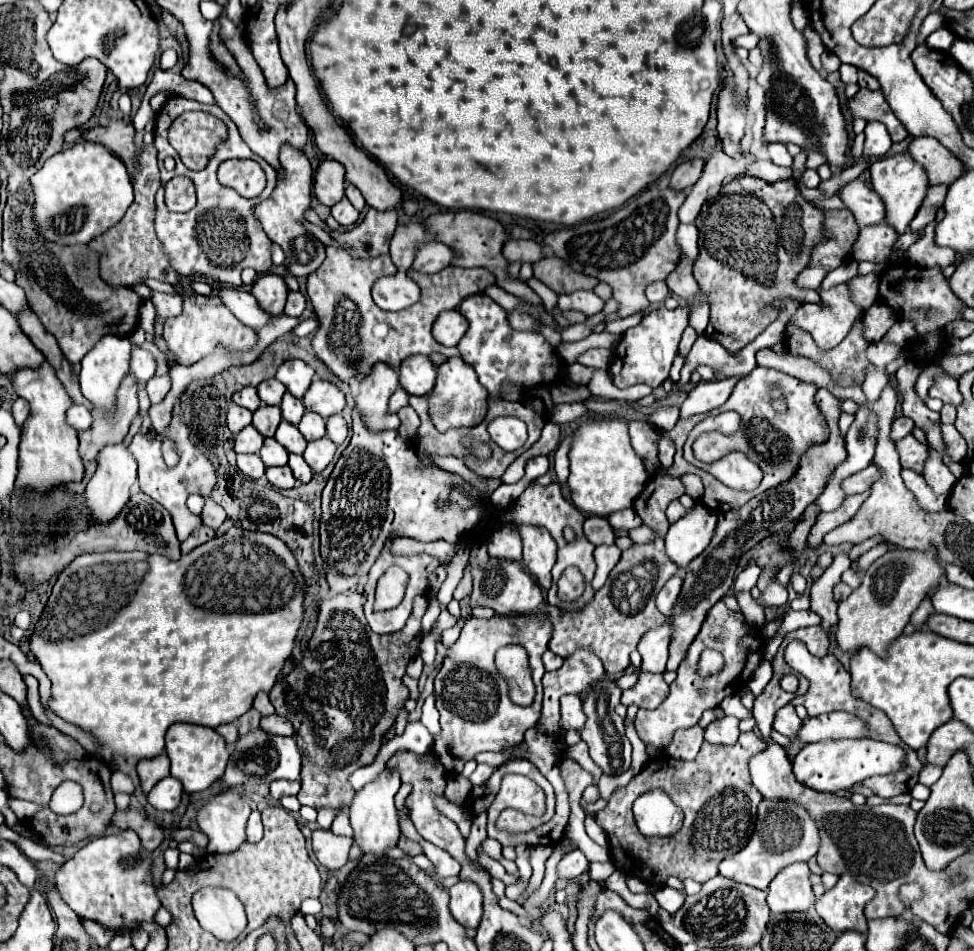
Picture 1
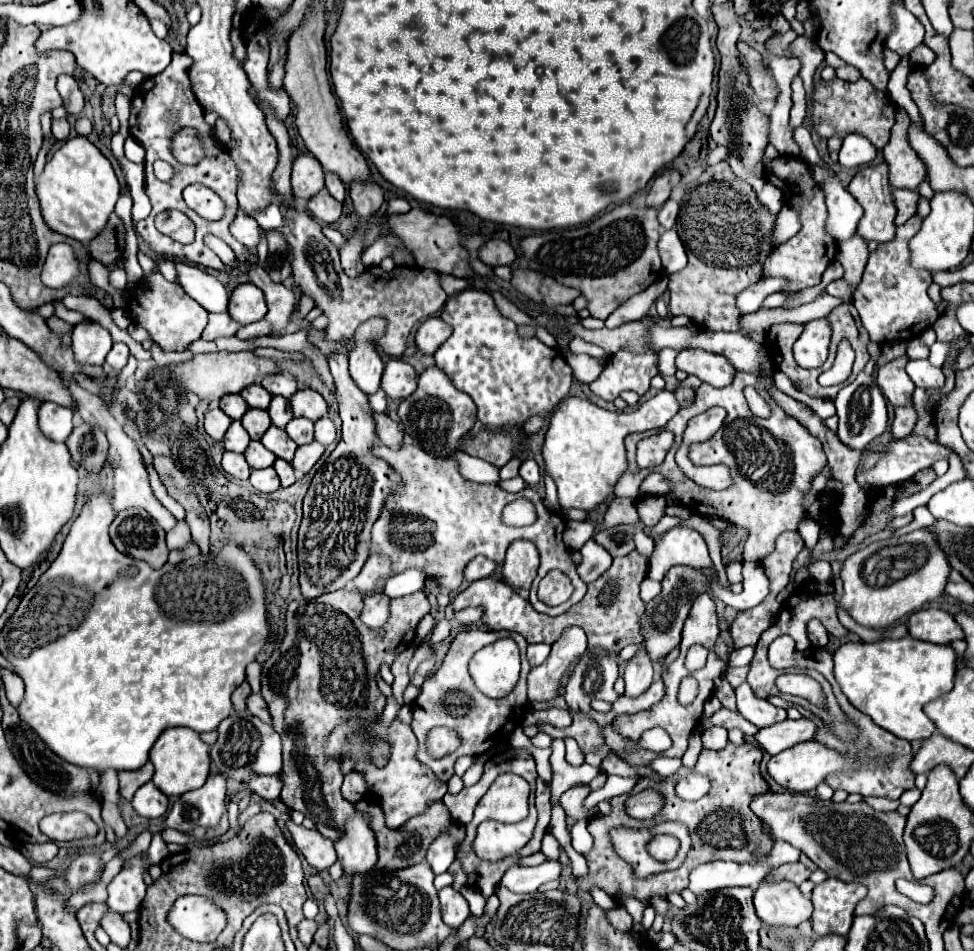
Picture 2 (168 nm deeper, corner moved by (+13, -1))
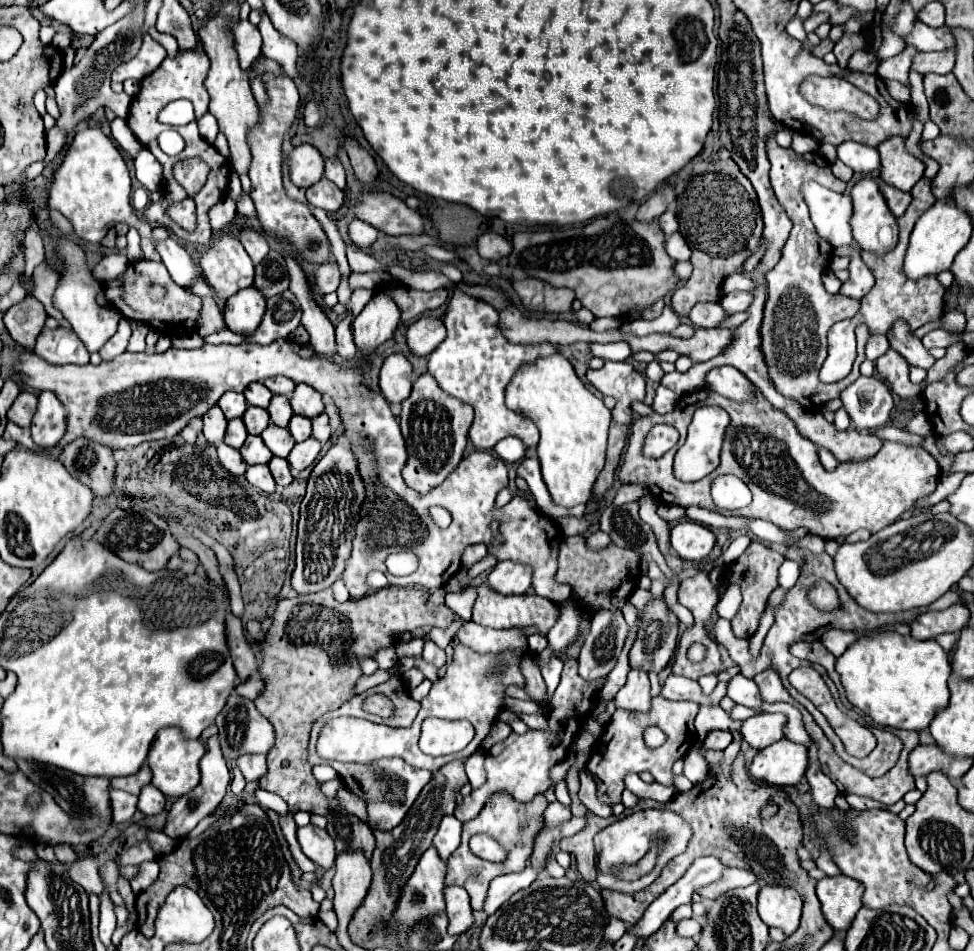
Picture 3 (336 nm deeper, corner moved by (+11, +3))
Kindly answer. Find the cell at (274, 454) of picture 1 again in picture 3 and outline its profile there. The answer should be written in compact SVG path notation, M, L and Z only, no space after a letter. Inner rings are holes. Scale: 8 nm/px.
M248 436L244 446L240 448L242 458L252 466L252 464L268 464L272 458L272 452L266 448L260 436Z

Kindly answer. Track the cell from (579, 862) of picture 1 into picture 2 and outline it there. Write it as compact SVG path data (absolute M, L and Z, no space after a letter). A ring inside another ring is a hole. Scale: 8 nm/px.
M544 862L540 866L512 866L504 878L502 878L502 886L506 886L510 892L536 892L542 884L560 878L562 872L562 864L560 862Z

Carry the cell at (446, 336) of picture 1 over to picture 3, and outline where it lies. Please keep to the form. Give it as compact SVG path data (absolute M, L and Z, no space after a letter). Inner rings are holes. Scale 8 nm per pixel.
M420 318L408 328L408 346L416 356L428 356L446 338L446 326L438 318Z

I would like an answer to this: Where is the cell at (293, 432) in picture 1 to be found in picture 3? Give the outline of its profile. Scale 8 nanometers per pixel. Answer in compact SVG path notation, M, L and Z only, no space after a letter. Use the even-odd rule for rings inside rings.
M270 424L260 436L262 436L264 444L270 448L270 452L278 458L286 458L296 444L292 434L288 432L288 428L280 428L280 426L274 426L274 424Z

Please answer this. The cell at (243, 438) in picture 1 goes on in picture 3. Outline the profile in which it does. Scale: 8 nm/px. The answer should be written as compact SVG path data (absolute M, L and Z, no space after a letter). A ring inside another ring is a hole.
M234 418L228 422L228 430L226 430L226 438L224 442L232 448L242 448L244 440L246 440L248 432L246 432L246 426L242 422L242 418Z

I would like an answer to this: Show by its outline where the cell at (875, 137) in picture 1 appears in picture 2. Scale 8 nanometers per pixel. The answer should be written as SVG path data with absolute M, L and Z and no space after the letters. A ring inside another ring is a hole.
M848 134L840 148L840 164L844 168L860 168L876 158L876 148L860 134Z

